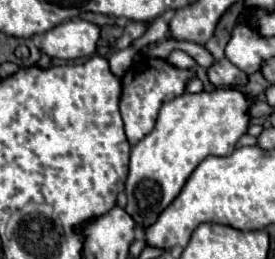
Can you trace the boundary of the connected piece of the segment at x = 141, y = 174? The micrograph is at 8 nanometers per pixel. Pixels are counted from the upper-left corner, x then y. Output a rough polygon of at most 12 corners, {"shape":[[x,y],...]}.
{"shape":[[183,93],[131,149],[137,233],[205,157],[233,153],[253,99]]}

